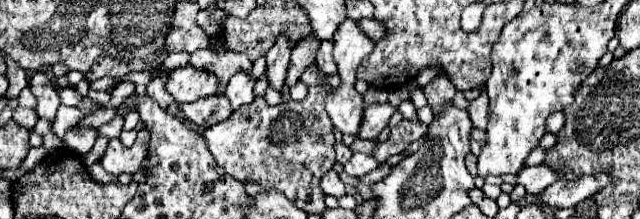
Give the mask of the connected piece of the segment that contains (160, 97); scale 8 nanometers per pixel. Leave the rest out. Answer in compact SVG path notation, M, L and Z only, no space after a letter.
M162 74L162 76L154 78L154 80L150 80L150 84L146 86L146 94L148 94L160 108L164 108L164 110L174 104L174 98L172 98L172 96L166 92L166 88L164 88L166 78L168 78L168 74Z

